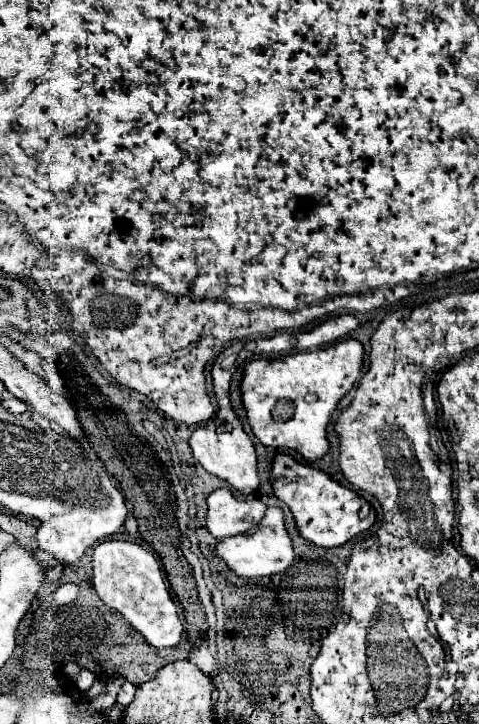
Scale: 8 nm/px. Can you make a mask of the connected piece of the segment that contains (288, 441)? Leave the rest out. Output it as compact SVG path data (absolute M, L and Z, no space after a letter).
M347 339L317 351L287 355L277 361L251 361L241 377L241 401L253 435L267 447L299 453L307 463L321 459L327 449L327 425L339 399L353 387L363 367L363 345Z

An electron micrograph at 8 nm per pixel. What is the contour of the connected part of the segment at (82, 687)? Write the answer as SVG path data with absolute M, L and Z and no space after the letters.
M87 669L79 671L77 677L75 677L75 685L77 685L79 691L87 691L93 685L93 681L95 681L95 675L91 671L87 671Z

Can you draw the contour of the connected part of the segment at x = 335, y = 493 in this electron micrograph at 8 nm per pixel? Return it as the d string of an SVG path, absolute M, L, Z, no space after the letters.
M277 455L273 459L271 487L273 495L289 505L299 535L317 547L339 547L375 523L375 511L365 499L339 485L321 469L301 465L289 455Z

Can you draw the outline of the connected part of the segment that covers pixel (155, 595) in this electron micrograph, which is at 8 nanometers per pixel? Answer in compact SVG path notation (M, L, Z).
M129 541L99 543L93 549L93 589L105 605L121 613L151 647L165 649L179 643L183 625L165 585L161 563L141 545Z

